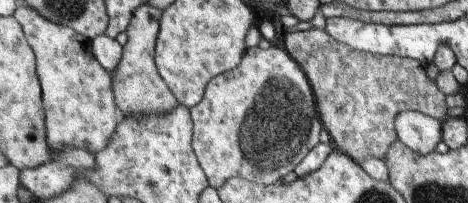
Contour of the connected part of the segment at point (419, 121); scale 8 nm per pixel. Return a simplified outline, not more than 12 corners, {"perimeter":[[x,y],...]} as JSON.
{"perimeter":[[400,111],[396,139],[416,154],[434,152],[441,121]]}

